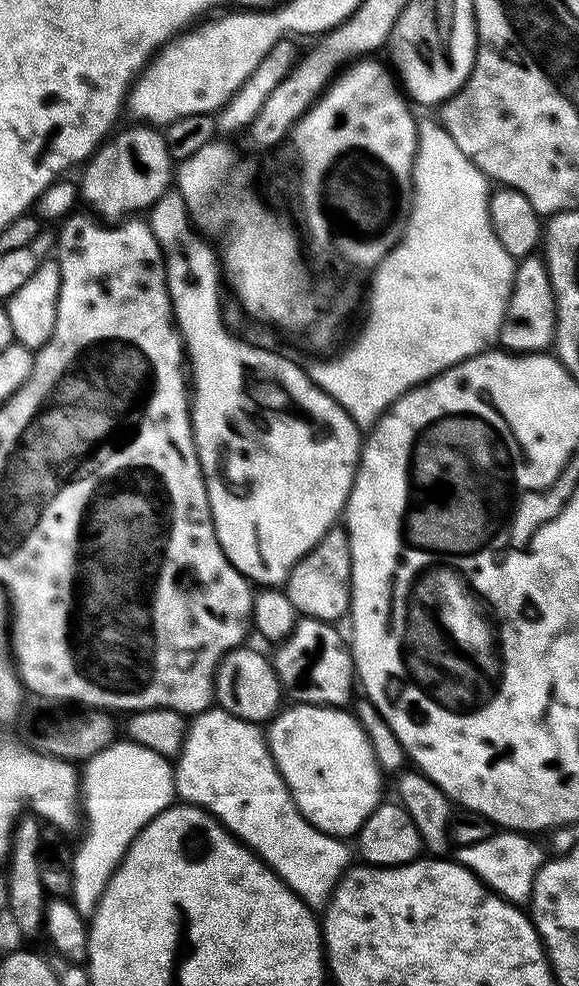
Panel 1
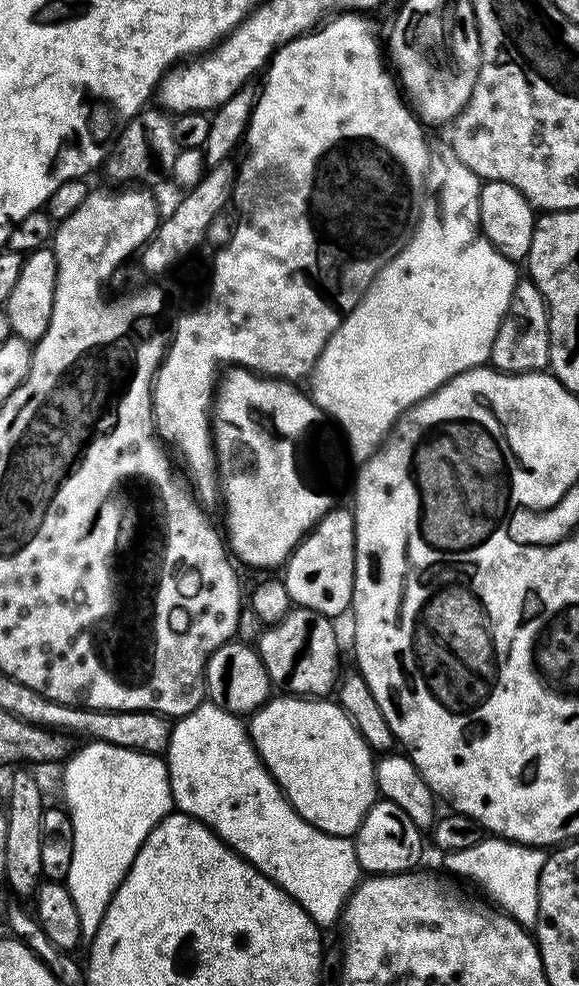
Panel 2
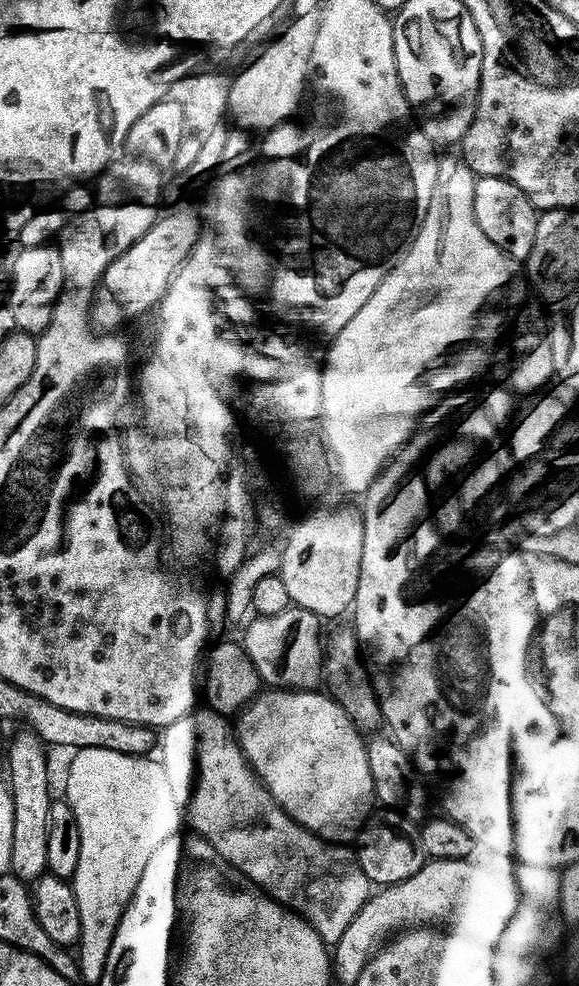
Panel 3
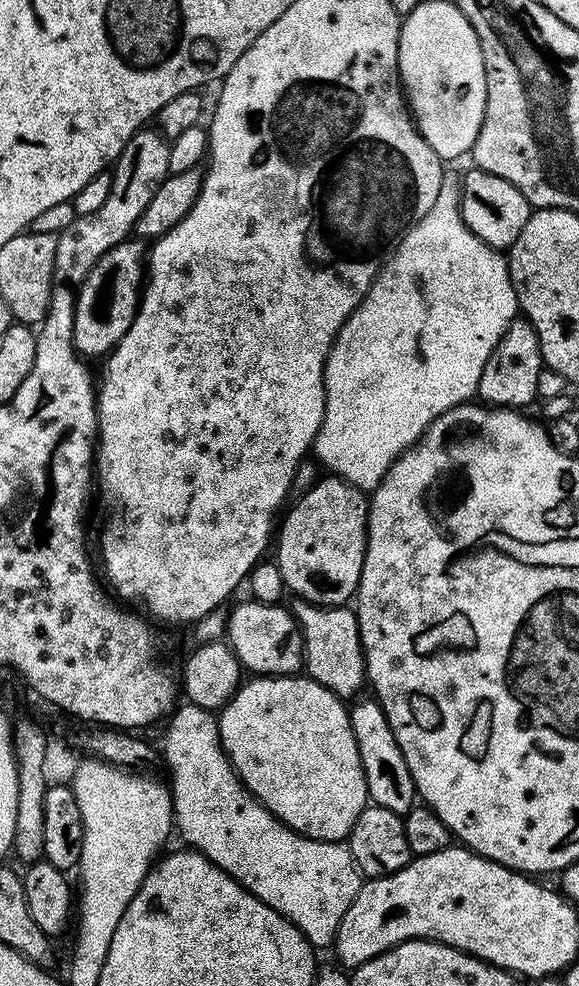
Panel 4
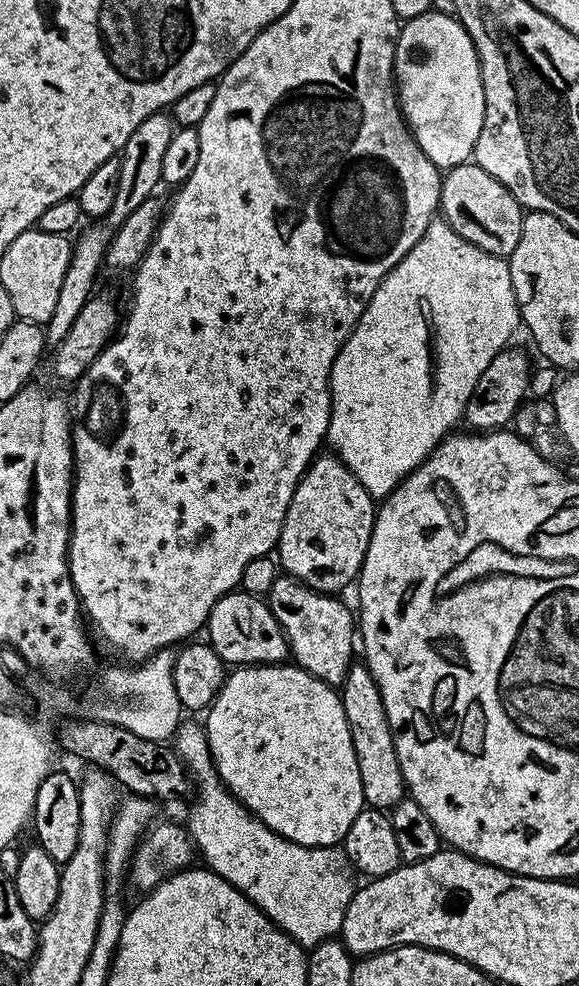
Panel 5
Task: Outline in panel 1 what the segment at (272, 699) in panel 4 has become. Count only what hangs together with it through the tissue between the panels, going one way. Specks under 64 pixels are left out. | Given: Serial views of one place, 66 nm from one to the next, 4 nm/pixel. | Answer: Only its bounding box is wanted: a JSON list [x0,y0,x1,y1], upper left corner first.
[266,703,382,837]

